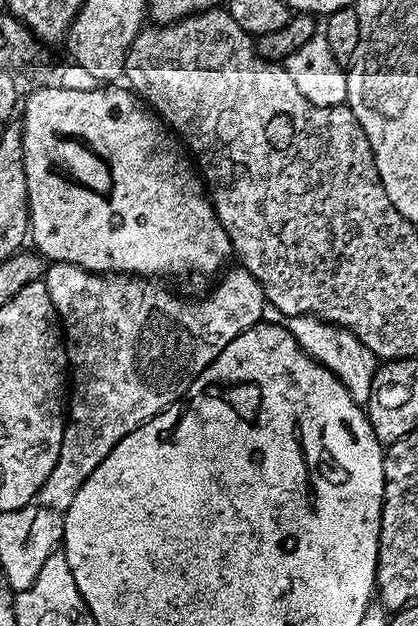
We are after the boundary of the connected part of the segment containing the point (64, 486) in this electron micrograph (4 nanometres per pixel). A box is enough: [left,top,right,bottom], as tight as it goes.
[38,262,266,512]

